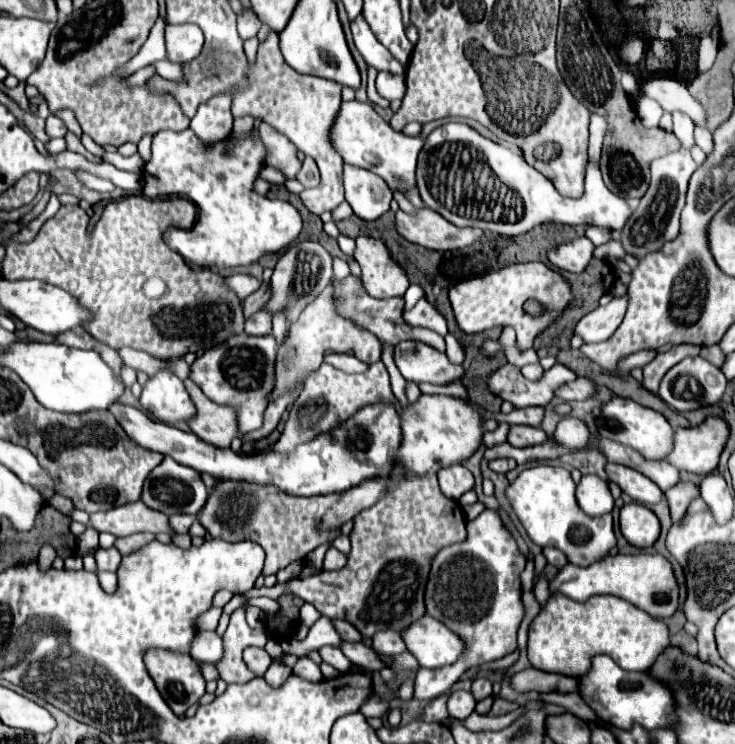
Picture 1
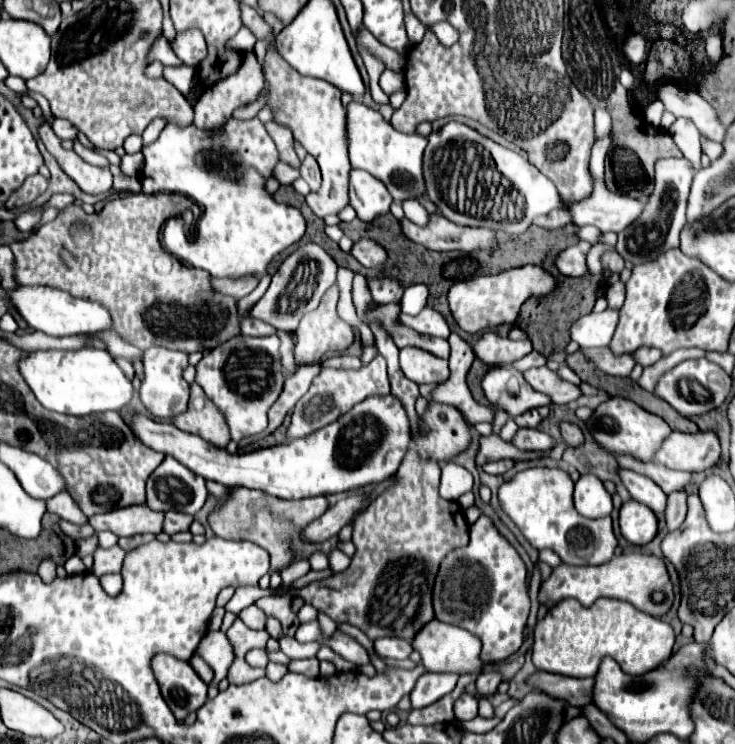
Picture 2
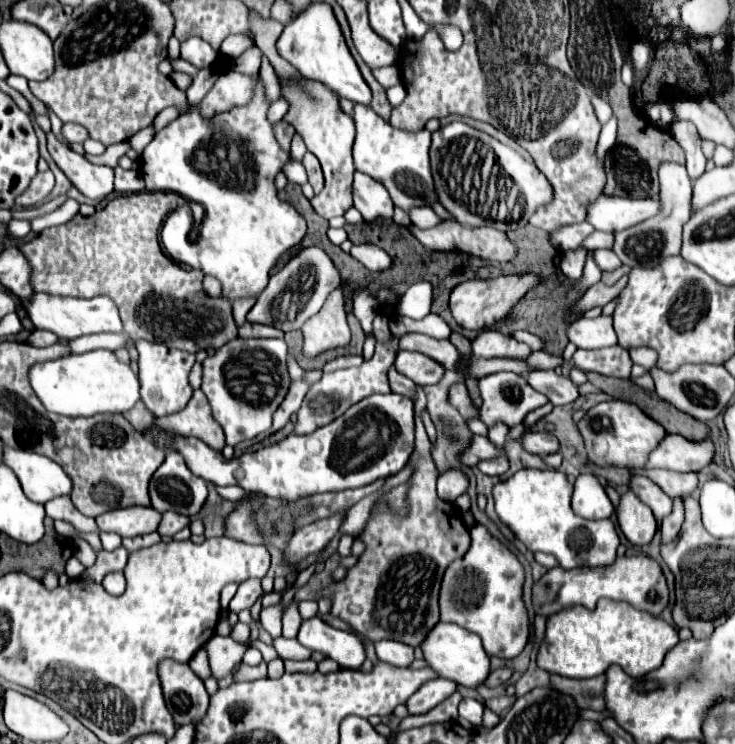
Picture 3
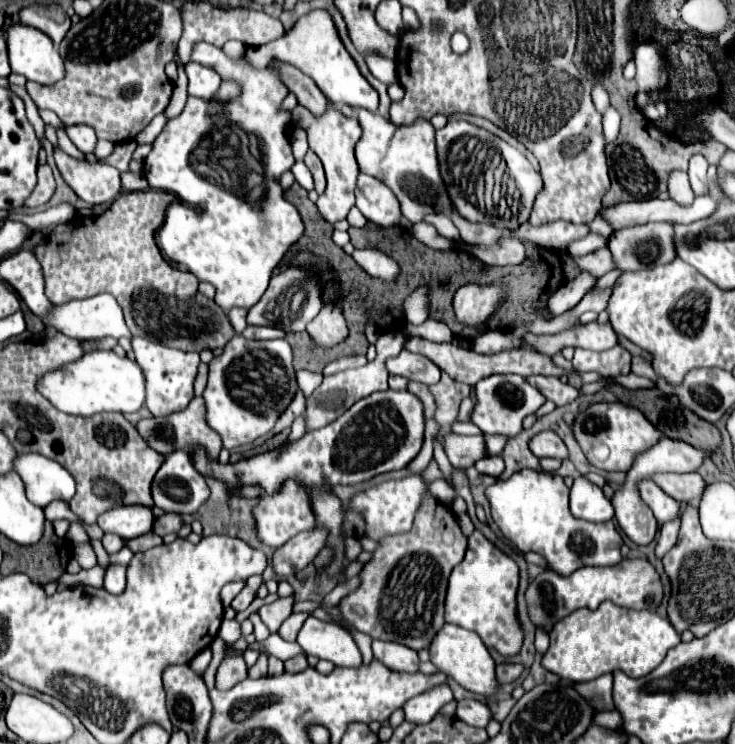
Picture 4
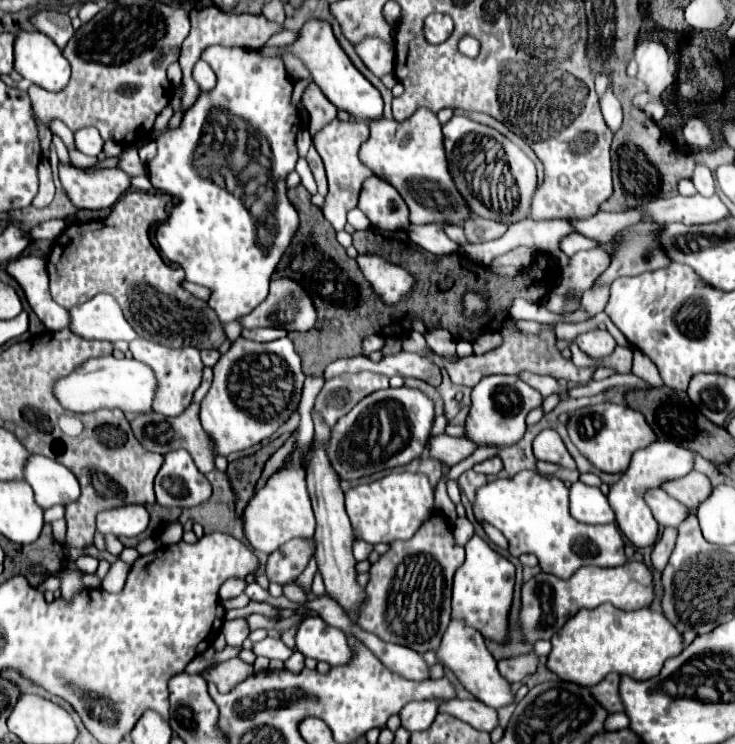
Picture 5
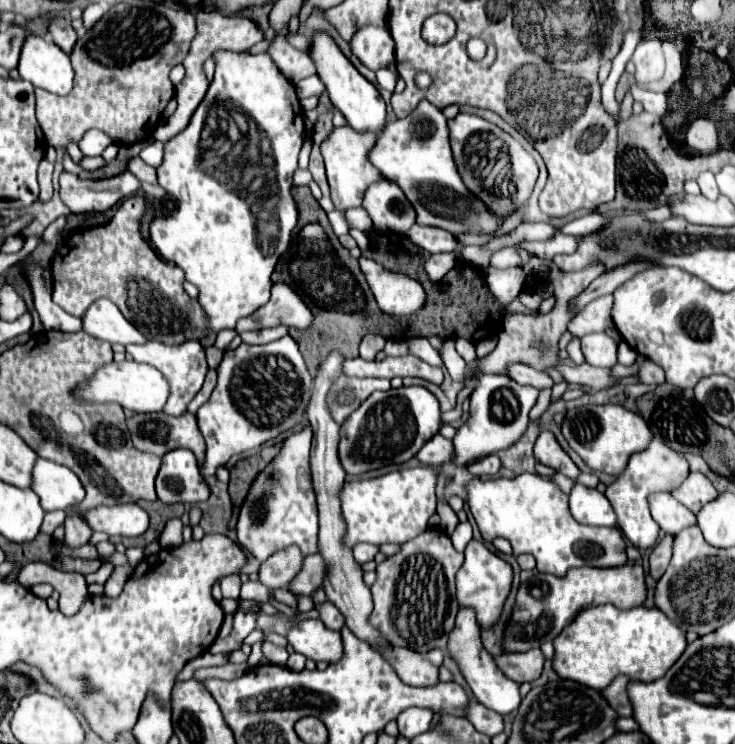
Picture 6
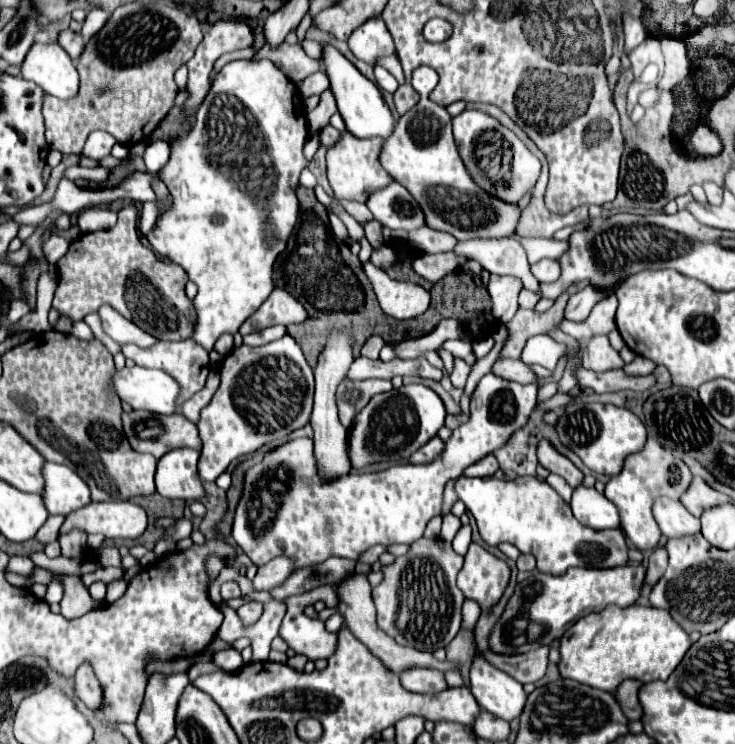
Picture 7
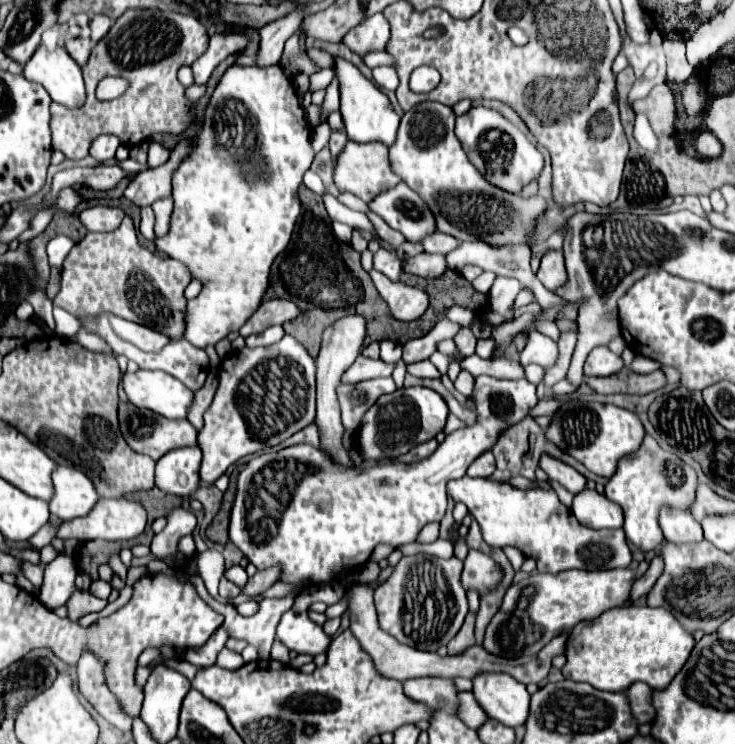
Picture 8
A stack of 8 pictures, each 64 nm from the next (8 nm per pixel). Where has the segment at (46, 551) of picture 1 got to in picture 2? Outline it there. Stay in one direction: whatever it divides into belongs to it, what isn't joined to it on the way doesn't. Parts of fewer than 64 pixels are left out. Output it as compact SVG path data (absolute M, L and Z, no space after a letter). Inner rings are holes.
M44 558L38 566L38 576L44 580L44 582L52 582L56 578L56 564L50 560L50 558Z

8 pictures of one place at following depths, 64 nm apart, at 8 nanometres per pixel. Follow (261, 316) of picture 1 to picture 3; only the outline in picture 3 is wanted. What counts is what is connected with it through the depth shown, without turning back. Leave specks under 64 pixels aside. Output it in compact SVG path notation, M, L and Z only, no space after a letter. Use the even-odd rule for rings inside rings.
M244 322L238 328L242 338L282 338L284 332L280 332L278 328L272 326L264 326L264 324L252 324L252 322Z

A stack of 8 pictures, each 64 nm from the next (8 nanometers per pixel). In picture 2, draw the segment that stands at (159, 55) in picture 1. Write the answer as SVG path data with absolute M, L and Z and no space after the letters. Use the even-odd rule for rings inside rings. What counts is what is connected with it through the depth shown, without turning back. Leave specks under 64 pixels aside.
M161 34L156 39L148 53L148 64L151 64L154 61L159 61L165 66L178 66L178 64L182 64L182 61L179 60L172 51L164 34Z

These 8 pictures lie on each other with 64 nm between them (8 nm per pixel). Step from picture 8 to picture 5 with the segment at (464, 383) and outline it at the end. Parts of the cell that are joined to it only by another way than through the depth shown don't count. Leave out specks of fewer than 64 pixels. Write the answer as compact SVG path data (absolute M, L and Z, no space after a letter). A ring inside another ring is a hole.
M430 328L424 332L424 338L428 342L428 346L442 356L454 356L456 354L456 340L452 338L452 334L444 328Z

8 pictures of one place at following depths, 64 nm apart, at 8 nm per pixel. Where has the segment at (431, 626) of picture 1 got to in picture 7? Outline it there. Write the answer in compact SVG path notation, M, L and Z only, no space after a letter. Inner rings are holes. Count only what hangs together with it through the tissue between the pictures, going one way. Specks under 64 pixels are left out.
M466 600L462 608L462 630L474 630L476 622L480 618L480 606L474 600ZM480 652L474 654L470 664L470 690L480 708L508 722L518 718L526 704L522 686L512 676L488 664Z

